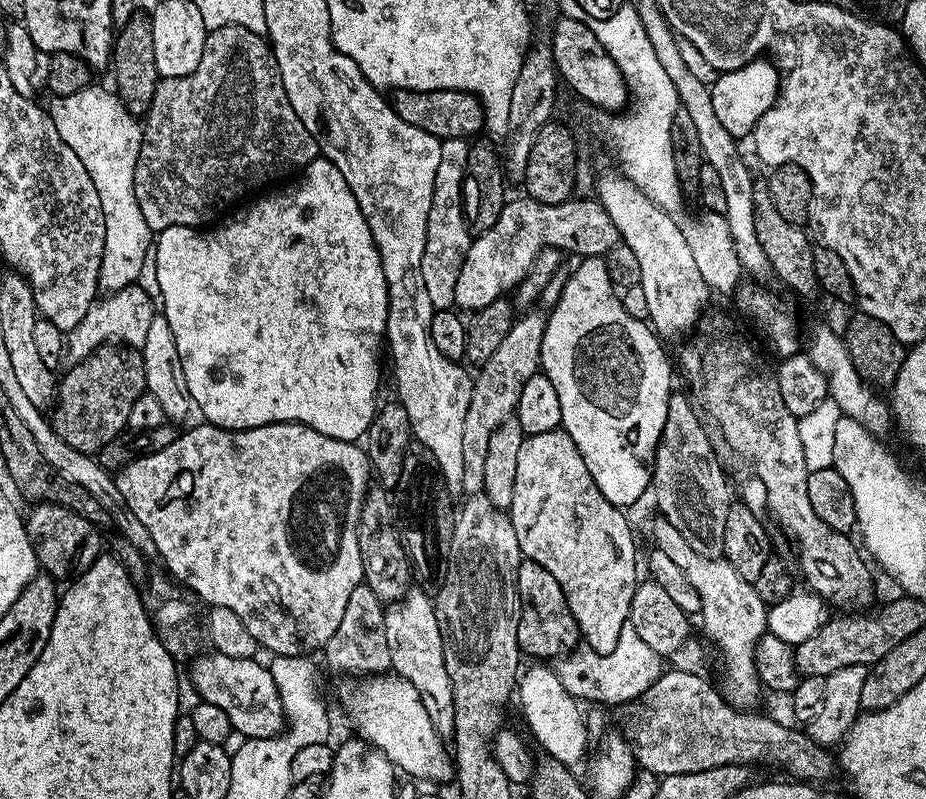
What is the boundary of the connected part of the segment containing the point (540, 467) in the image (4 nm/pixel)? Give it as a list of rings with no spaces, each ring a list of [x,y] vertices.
[[[557,430],[524,437],[522,450],[518,450],[518,474],[514,478],[510,515],[514,534],[518,534],[521,557],[546,566],[546,570],[558,578],[568,599],[568,608],[580,627],[583,643],[591,646],[598,656],[610,654],[632,614],[632,599],[638,583],[636,540],[625,513],[597,490],[578,446],[574,446],[567,432]]]

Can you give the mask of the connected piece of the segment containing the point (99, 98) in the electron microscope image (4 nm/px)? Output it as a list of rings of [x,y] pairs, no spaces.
[[[95,86],[69,96],[55,97],[51,102],[50,115],[62,142],[78,154],[102,202],[106,238],[100,263],[99,289],[106,294],[120,292],[137,283],[144,256],[152,246],[152,231],[142,217],[134,194],[134,170],[144,137],[141,121],[128,112],[115,91],[107,92]]]

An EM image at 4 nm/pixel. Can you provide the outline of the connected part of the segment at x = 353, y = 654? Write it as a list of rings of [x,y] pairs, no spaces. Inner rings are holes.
[[[361,582],[350,593],[350,602],[346,602],[346,610],[342,613],[342,622],[338,622],[338,630],[334,630],[330,642],[322,649],[322,655],[328,659],[329,666],[340,672],[387,673],[392,668],[392,659],[390,646],[386,642],[385,611],[385,605],[380,603],[378,594],[374,594],[368,584]]]

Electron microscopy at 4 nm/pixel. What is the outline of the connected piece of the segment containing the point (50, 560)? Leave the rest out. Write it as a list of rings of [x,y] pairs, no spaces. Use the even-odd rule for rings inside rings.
[[[32,504],[30,510],[32,513],[27,513],[26,527],[28,537],[32,539],[32,545],[36,551],[37,565],[57,582],[71,582],[86,570],[90,570],[92,563],[102,554],[100,532],[96,529],[99,527],[93,521],[82,518],[82,514],[61,504]]]

